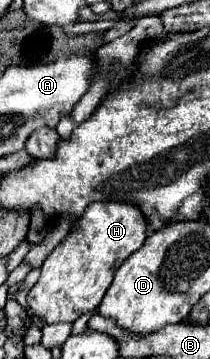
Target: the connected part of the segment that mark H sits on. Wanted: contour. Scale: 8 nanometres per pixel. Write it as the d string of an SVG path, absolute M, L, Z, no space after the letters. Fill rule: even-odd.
M92 203L80 217L80 223L72 225L70 233L46 257L40 279L28 295L32 311L48 325L60 321L72 323L82 313L96 311L114 279L114 271L124 263L124 259L142 247L146 233L148 221L134 203Z

